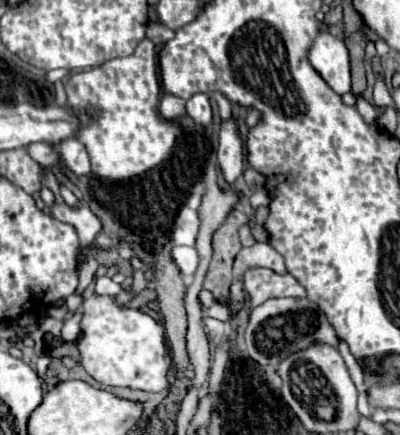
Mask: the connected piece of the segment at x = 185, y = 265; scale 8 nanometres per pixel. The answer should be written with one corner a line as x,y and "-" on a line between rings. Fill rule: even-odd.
174,246
172,248
172,258
178,264
178,268
180,268
182,276
184,276
184,282
192,284
192,276
196,274
196,264
198,264
198,252
196,252
196,248

